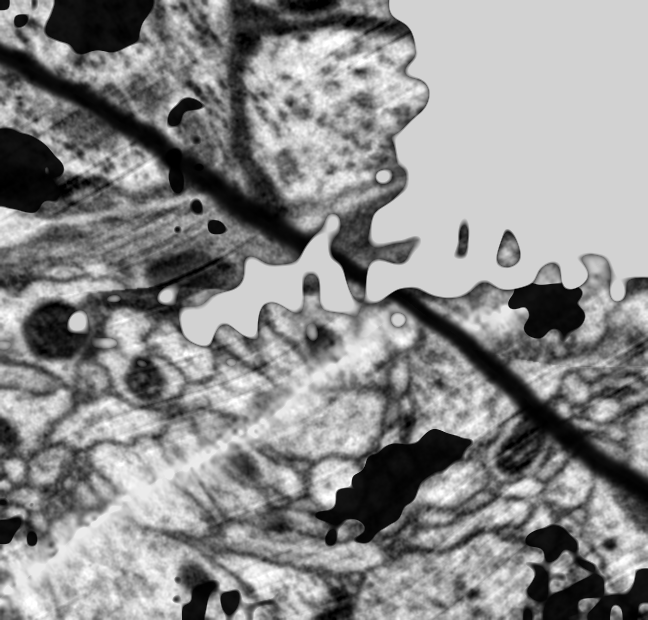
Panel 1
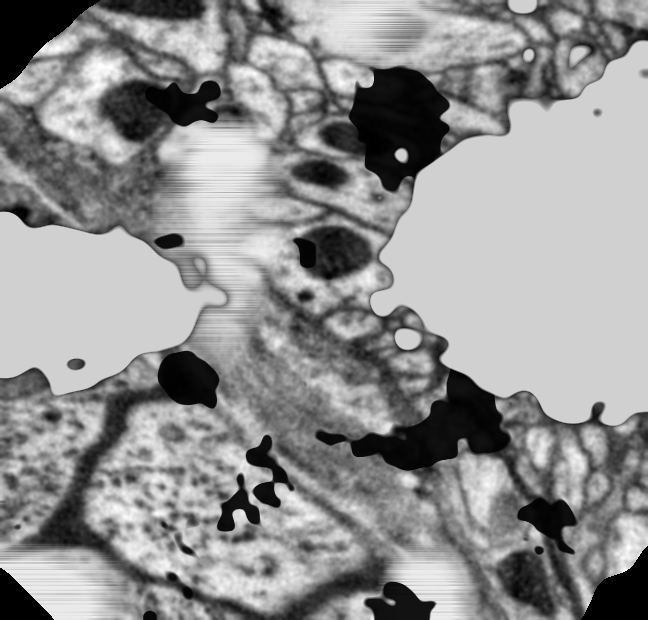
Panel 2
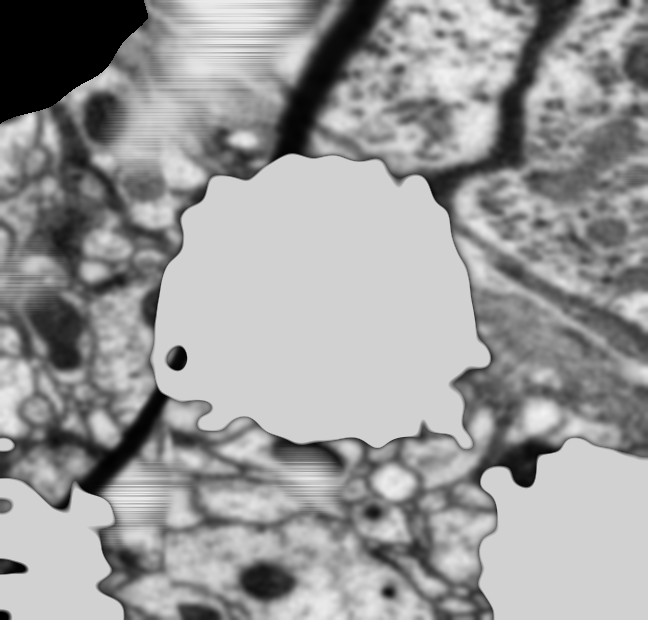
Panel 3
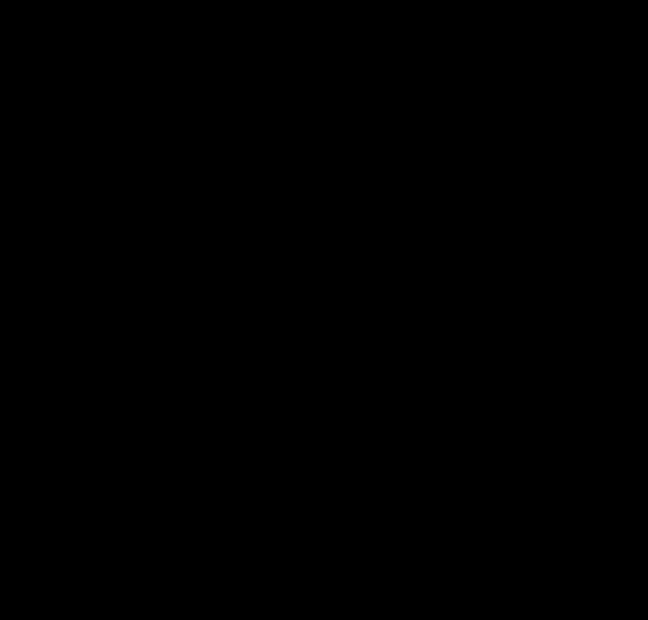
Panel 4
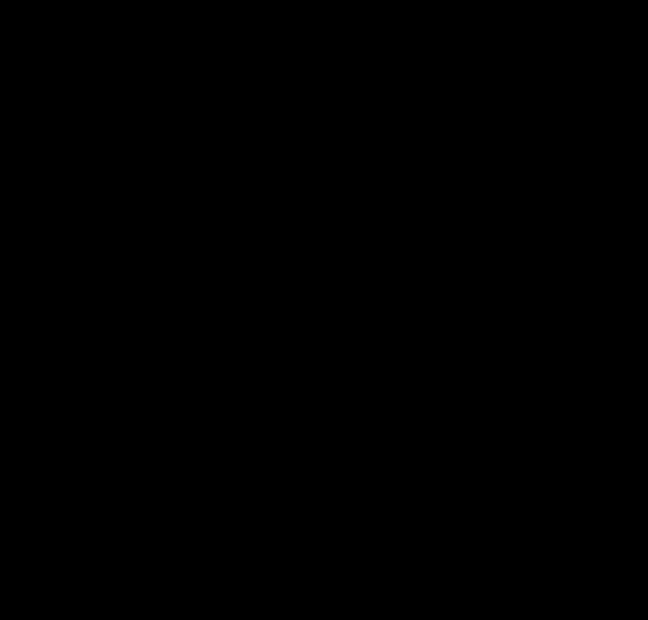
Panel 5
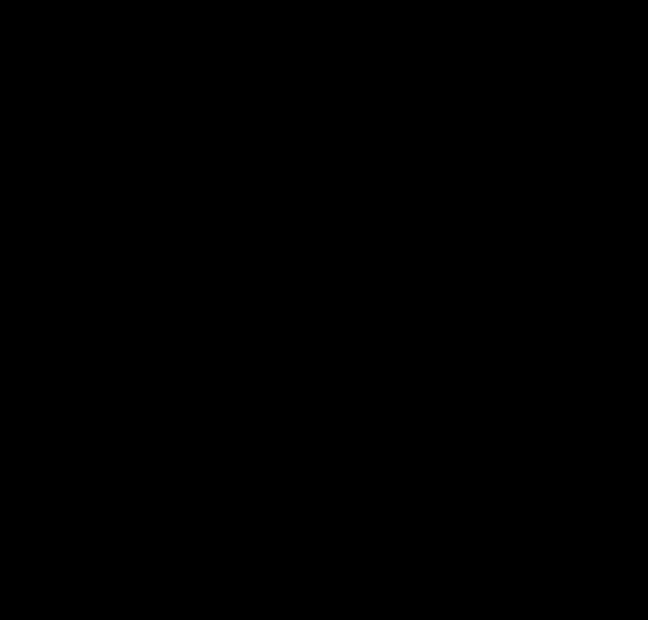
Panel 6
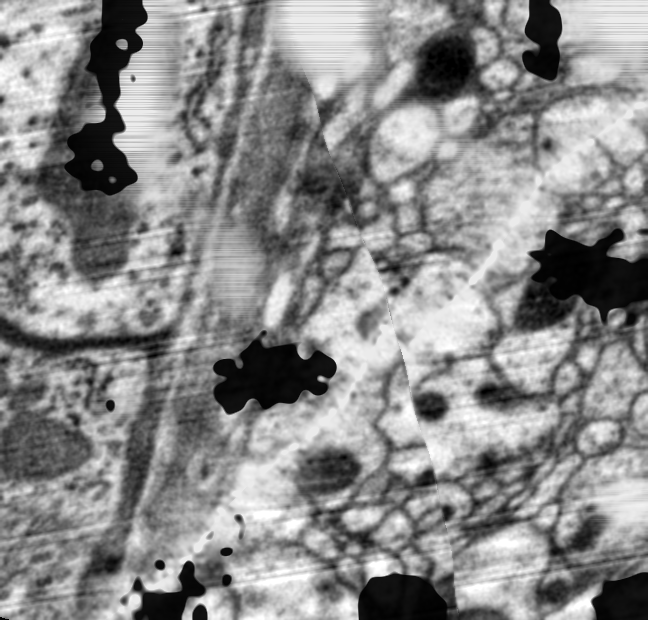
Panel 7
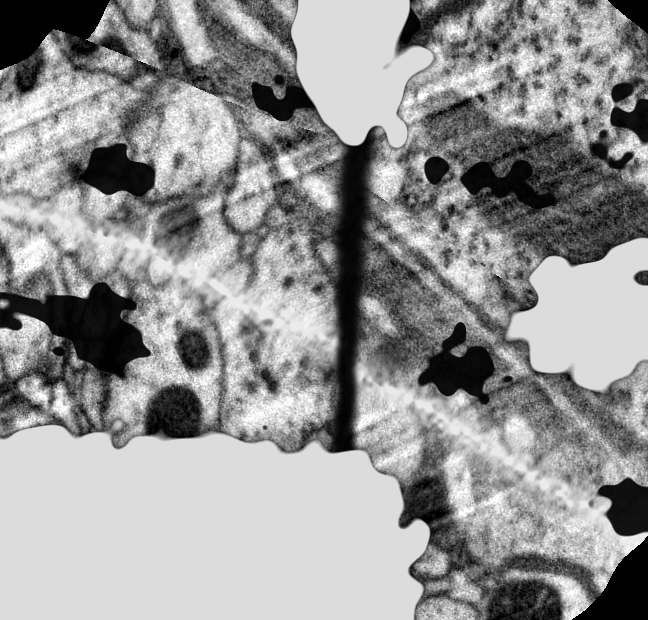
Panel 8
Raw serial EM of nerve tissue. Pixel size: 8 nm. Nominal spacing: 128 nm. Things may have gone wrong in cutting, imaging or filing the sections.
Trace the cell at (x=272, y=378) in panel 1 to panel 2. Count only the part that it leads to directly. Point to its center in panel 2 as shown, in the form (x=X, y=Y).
(x=284, y=206)

